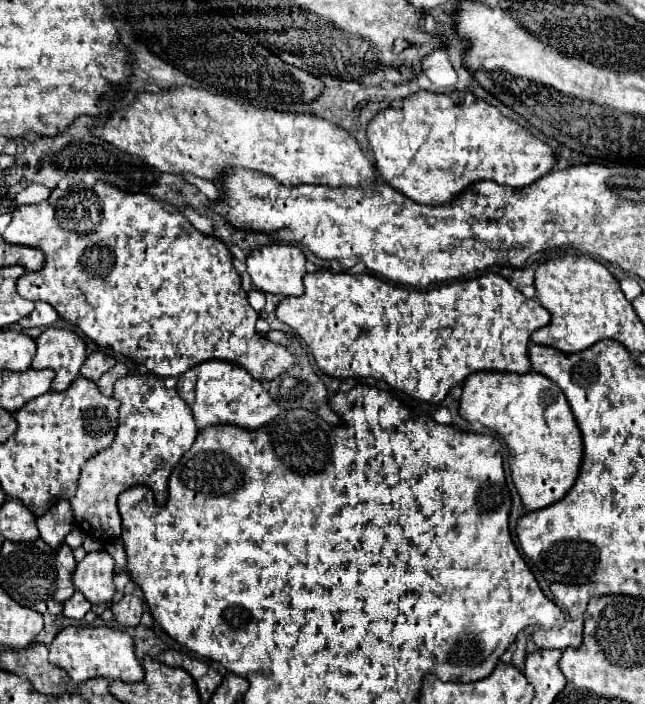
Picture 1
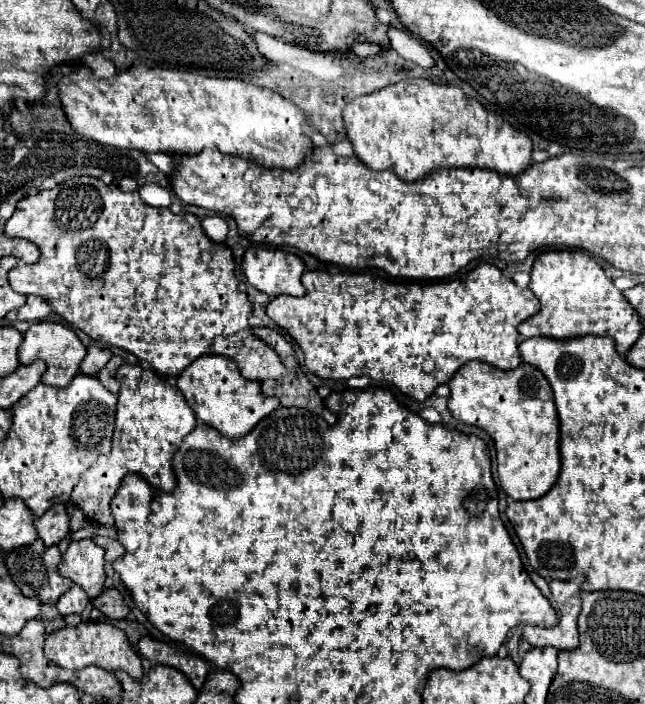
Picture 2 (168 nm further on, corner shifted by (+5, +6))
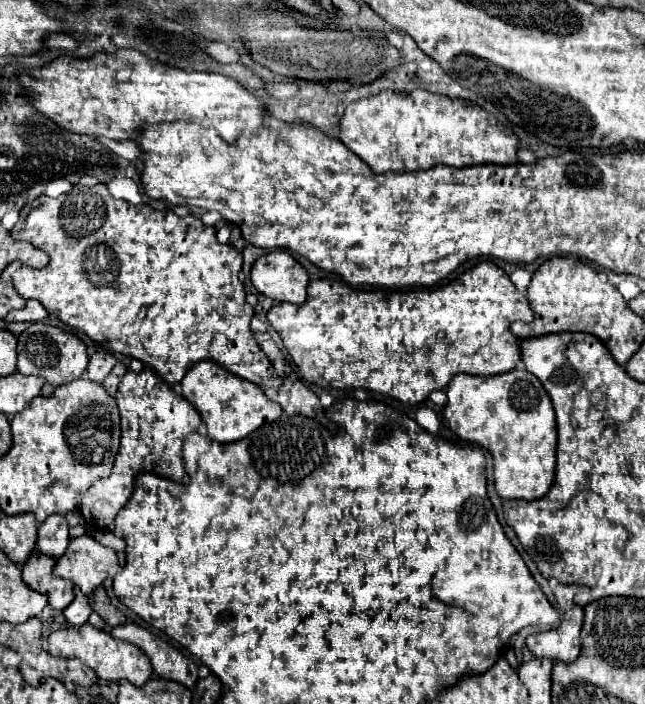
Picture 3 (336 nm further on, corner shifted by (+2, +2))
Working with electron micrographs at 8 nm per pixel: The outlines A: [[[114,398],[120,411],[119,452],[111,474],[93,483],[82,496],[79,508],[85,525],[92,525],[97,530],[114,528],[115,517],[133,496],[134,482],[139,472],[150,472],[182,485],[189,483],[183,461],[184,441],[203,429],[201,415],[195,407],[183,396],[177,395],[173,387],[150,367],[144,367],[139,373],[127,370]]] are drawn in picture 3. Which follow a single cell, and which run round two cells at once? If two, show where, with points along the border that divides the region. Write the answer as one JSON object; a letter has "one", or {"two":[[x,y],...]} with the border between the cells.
{"A":"one"}

